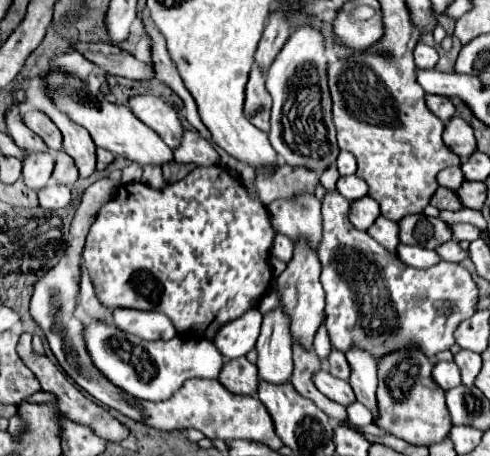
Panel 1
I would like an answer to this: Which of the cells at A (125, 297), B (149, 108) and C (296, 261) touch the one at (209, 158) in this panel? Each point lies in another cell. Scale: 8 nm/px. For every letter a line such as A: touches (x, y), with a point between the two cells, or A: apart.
A: touches (206, 165)
B: touches (180, 140)
C: apart

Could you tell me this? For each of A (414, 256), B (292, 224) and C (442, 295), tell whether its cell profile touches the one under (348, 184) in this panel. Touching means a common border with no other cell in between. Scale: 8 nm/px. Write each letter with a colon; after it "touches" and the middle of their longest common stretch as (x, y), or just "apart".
A: apart
B: apart
C: touches (342, 195)

